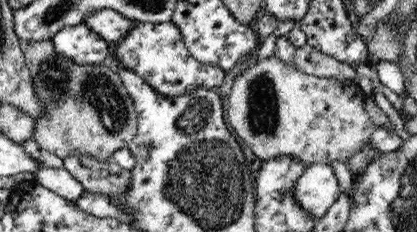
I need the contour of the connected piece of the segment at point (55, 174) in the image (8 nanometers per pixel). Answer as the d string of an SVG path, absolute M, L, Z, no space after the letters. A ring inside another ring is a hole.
M41 168L35 173L35 180L68 201L78 198L85 190L82 183L65 169Z

